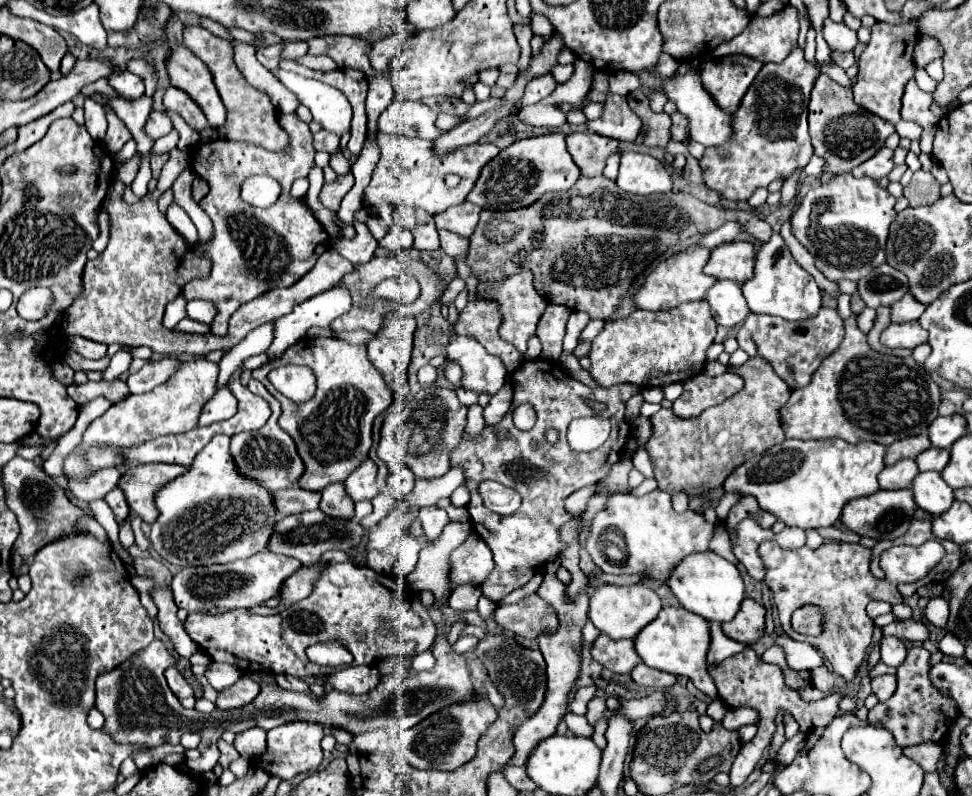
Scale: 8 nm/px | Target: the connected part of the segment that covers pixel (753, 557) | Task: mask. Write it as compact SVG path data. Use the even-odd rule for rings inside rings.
M743 520L737 524L737 540L733 542L733 554L747 568L749 576L755 580L763 580L767 568L759 558L759 546L765 540L773 540L773 532L761 528L755 520Z

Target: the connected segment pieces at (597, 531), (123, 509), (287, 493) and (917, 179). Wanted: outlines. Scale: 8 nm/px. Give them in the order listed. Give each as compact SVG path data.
M653 490L639 498L631 492L613 492L605 508L591 520L585 550L607 574L635 574L645 570L649 576L665 580L683 556L707 550L713 530L715 526L707 524L703 514L691 510L677 514L671 508L667 492Z
M113 488L105 498L103 498L109 506L111 506L111 510L113 510L113 514L115 514L115 520L117 520L117 524L119 526L123 526L123 522L125 522L125 518L129 516L129 506L127 506L127 502L125 502L125 496L123 496L123 492L119 490L119 488Z
M293 486L287 490L273 492L273 504L279 518L289 514L299 514L305 510L317 510L321 496L317 492L303 492L303 488Z
M915 172L909 186L903 188L903 196L909 200L909 206L927 206L927 204L933 204L941 198L941 192L939 192L941 184L933 178L933 174L929 172Z

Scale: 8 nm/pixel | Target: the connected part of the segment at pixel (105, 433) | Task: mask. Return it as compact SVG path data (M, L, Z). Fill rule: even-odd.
M207 358L187 360L187 362L183 362L183 368L179 368L175 372L175 376L171 376L171 380L167 380L159 388L145 392L145 394L129 396L129 398L113 404L103 416L95 418L89 424L89 428L83 434L81 444L67 456L67 460L65 460L67 478L85 478L93 472L85 464L85 450L93 444L97 444L97 446L113 444L113 446L129 448L129 446L147 442L155 436L179 434L179 432L187 432L191 428L195 428L201 406L215 394L215 378L217 378L215 362L211 362Z

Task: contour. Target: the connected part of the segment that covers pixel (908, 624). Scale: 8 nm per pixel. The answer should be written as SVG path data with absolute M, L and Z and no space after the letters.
M901 620L901 622L893 622L889 626L881 628L883 634L891 634L897 636L901 640L909 640L909 642L925 642L929 640L929 630L923 622L917 620Z

